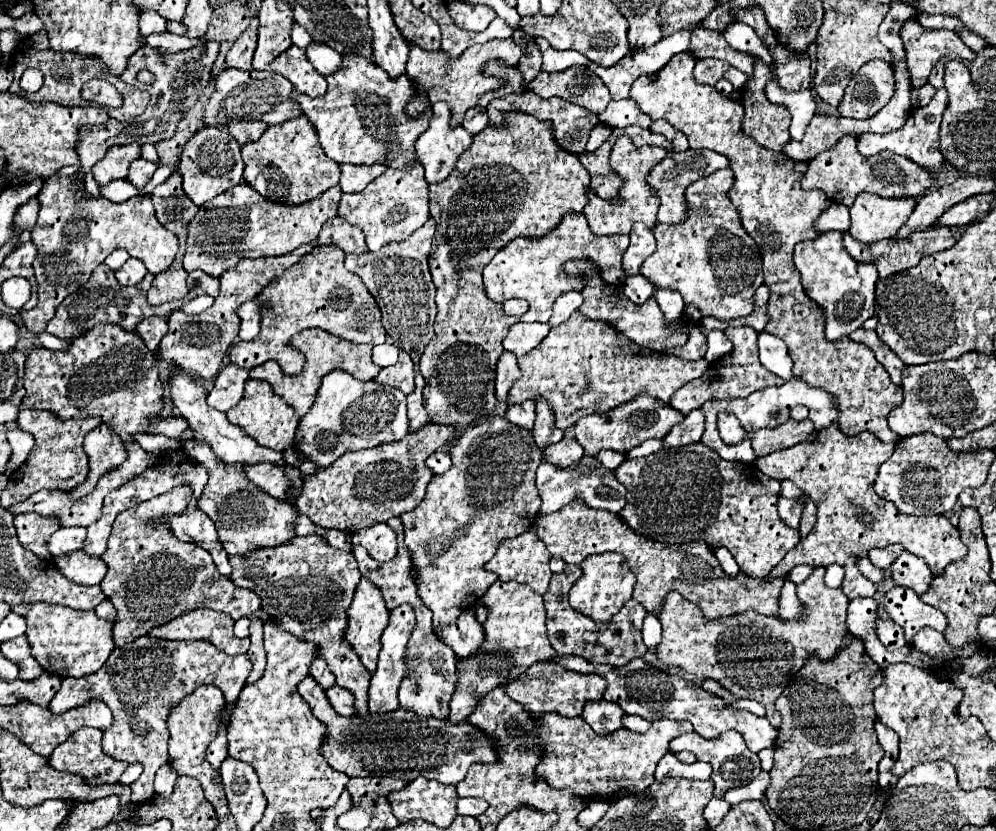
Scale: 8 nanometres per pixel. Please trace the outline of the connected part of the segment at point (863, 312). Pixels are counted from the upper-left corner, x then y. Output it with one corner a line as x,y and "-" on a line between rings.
840,231
820,233
816,239
798,243
794,247
794,265
802,275
804,291
824,309
826,315
826,339
836,341
842,335
850,335
868,317
874,315
874,285
878,281
876,265
858,263
842,245

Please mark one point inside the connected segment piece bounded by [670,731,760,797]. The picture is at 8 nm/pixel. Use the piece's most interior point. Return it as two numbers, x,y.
734,764

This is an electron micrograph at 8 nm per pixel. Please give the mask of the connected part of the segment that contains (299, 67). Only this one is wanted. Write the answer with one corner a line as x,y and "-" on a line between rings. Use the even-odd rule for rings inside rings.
296,45
280,53
270,63
270,69
286,77
294,85
294,89
308,97
324,97
326,93
326,79
312,69
306,53

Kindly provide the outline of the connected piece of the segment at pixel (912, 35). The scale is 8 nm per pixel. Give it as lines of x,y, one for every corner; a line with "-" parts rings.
912,19
904,23
900,35
906,47
906,63
912,75
912,87
926,85
936,61
946,55
954,53
968,61
974,59
974,51
970,51
954,31
928,31
916,19

